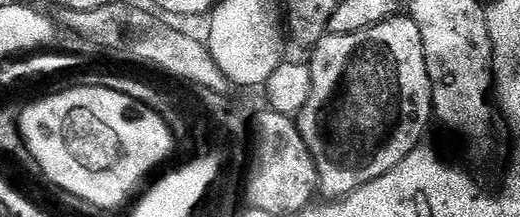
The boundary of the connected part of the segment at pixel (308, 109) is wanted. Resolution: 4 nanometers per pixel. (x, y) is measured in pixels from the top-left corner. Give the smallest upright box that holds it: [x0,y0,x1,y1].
[295,16,433,200]

